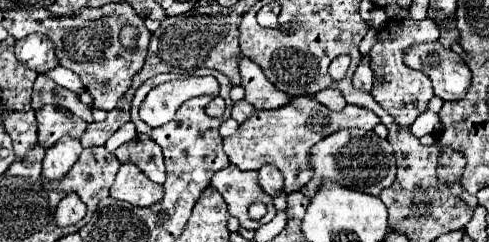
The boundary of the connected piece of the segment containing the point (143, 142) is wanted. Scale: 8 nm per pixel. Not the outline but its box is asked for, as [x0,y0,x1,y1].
[115,134,165,184]

